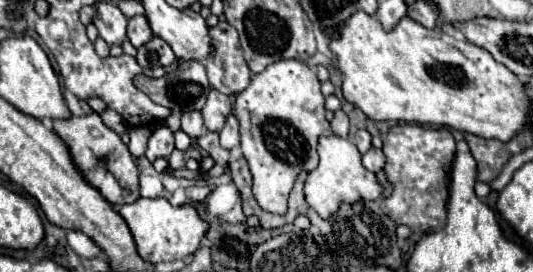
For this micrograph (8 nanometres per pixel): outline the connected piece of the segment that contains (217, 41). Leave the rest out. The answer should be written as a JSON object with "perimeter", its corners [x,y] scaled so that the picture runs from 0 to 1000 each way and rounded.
{"perimeter":[[[415,74],[403,103],[392,110],[400,191],[381,221],[400,331],[441,353],[460,331],[471,301],[467,243],[460,235],[445,110]]]}

